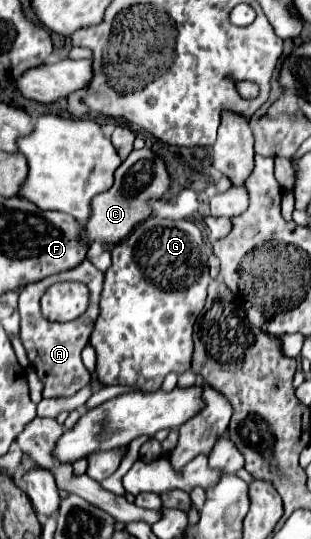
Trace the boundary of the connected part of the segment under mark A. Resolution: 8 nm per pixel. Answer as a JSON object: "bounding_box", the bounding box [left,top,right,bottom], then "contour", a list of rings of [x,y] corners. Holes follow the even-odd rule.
{"bounding_box":[19,261,103,399],"contour":[[[83,261],[75,269],[63,271],[59,275],[51,275],[47,279],[37,281],[37,283],[29,283],[27,287],[23,287],[19,291],[19,315],[21,315],[19,335],[21,335],[23,347],[27,351],[27,359],[31,361],[31,369],[37,373],[37,377],[45,385],[43,399],[71,397],[91,381],[91,373],[87,371],[87,367],[81,361],[81,351],[89,343],[89,335],[91,335],[93,325],[97,321],[97,315],[99,315],[97,303],[99,303],[101,289],[103,289],[103,271],[99,271],[91,261]],[[57,281],[83,281],[91,289],[91,307],[81,317],[77,317],[69,323],[55,323],[55,321],[49,321],[41,315],[39,299],[43,297],[45,289]]]}

